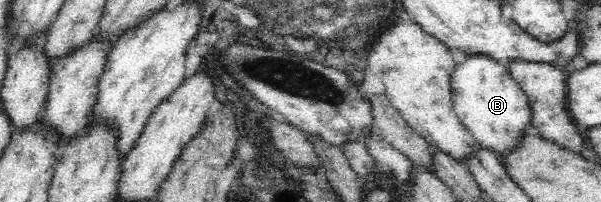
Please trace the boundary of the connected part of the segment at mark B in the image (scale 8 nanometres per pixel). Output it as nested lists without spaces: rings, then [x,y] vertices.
[[[468,55],[452,72],[452,100],[457,117],[482,149],[494,153],[500,160],[520,149],[521,143],[532,131],[532,107],[524,89],[512,78],[507,64],[500,64],[488,56]]]

